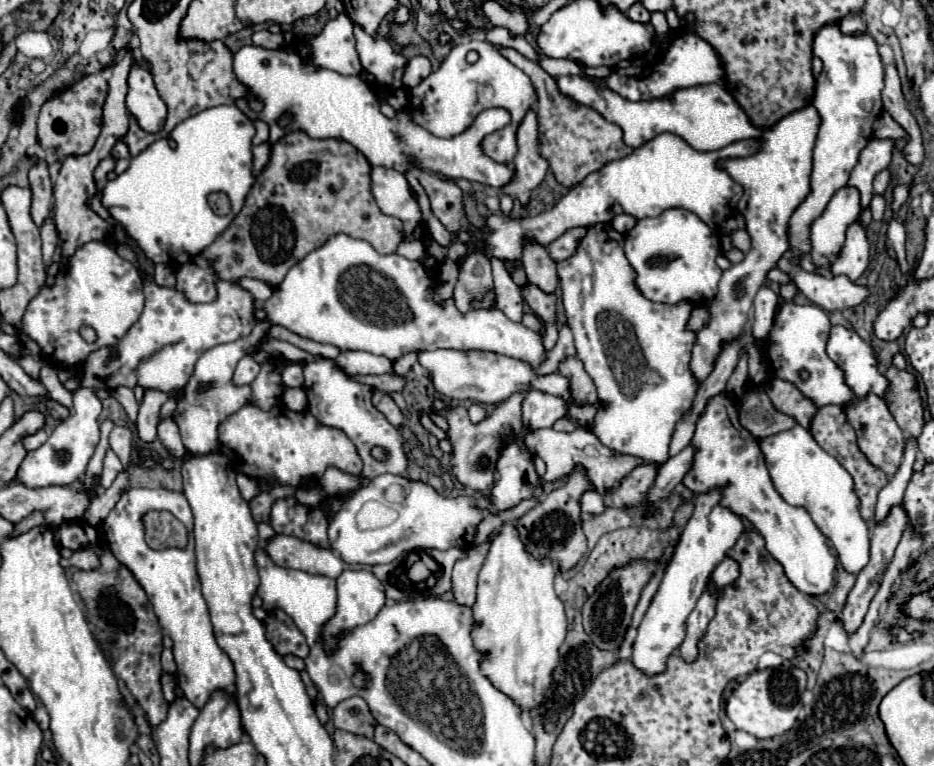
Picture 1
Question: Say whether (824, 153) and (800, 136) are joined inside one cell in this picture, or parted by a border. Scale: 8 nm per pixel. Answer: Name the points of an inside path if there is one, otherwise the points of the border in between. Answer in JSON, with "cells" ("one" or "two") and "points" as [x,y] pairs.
{"cells":"two","points":[[802,203],[810,195],[812,153],[820,126],[819,113],[812,105]]}

